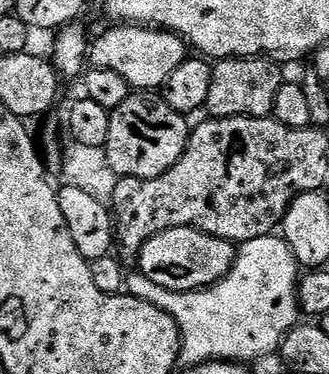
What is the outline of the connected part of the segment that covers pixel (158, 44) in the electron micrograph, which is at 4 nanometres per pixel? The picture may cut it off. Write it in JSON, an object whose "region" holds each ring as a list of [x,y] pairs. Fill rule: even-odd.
{"region":[[[124,22],[109,27],[113,28],[107,29],[98,40],[96,37],[90,43],[88,63],[99,70],[115,70],[115,74],[127,78],[130,89],[160,89],[187,58],[185,41],[164,28]]]}

